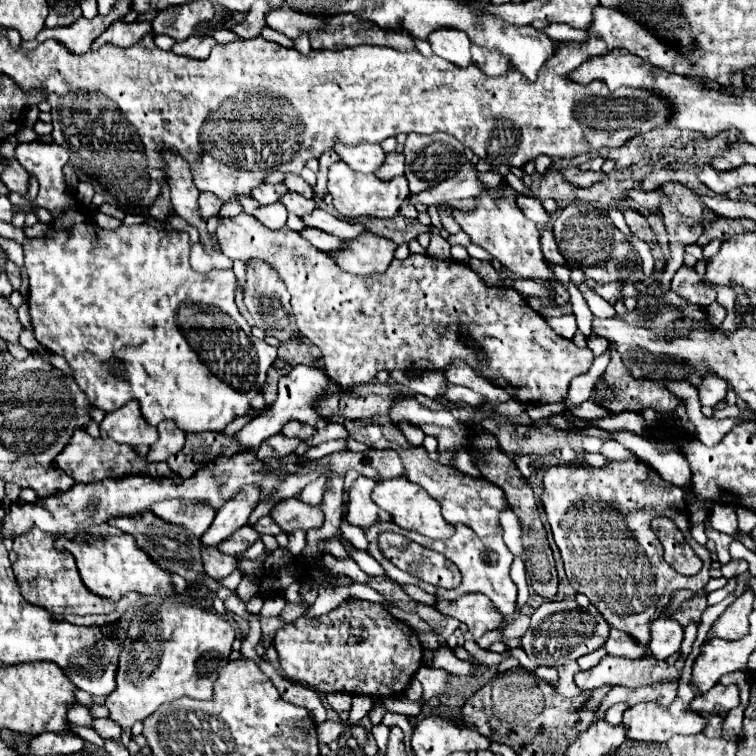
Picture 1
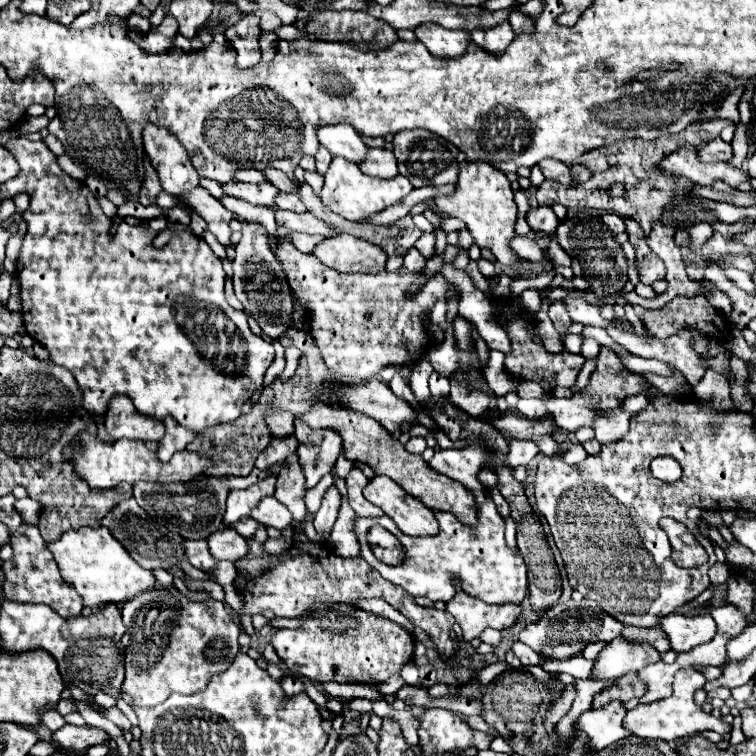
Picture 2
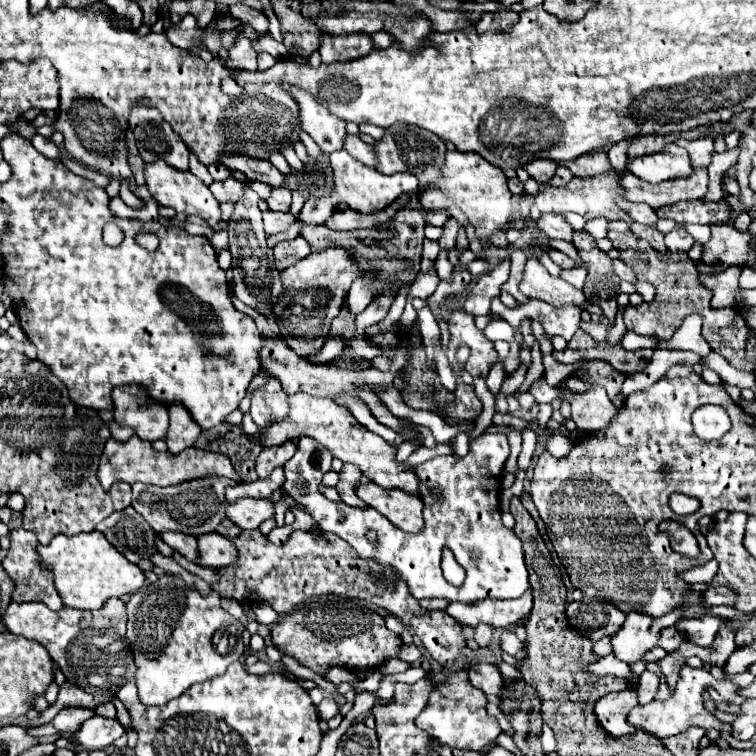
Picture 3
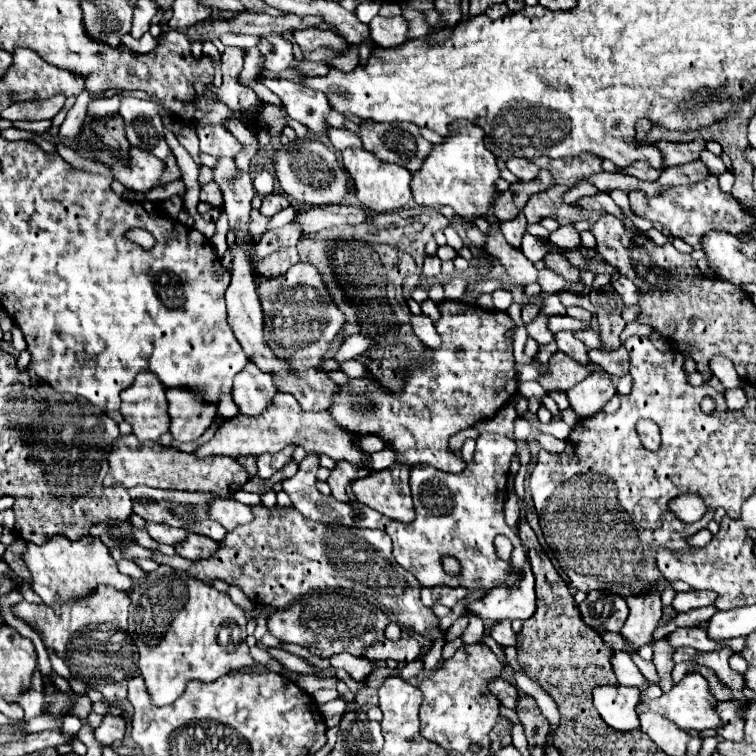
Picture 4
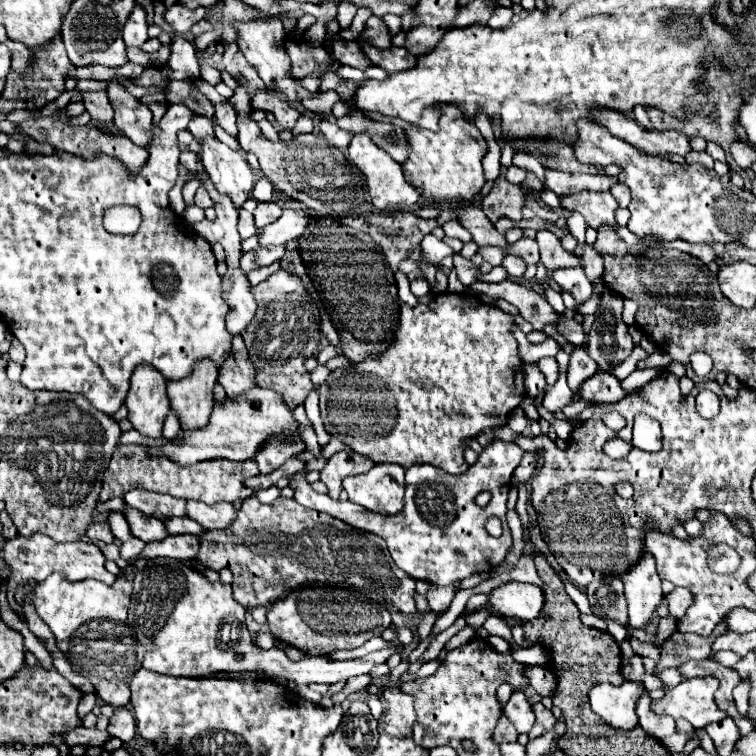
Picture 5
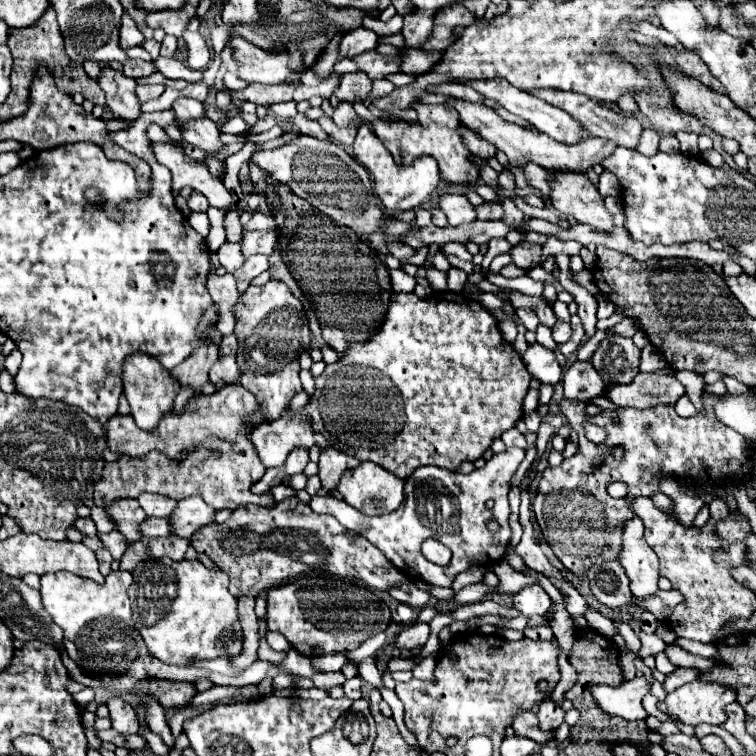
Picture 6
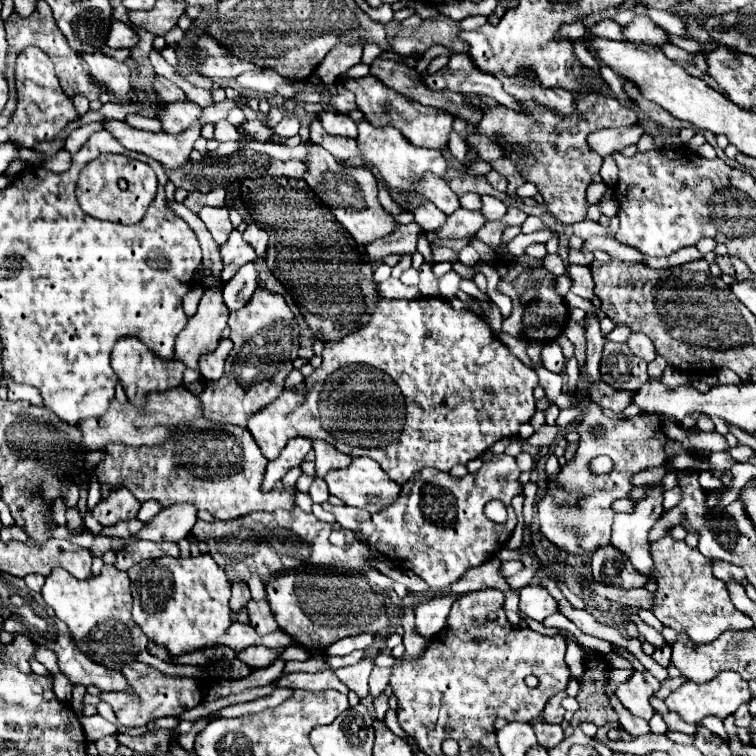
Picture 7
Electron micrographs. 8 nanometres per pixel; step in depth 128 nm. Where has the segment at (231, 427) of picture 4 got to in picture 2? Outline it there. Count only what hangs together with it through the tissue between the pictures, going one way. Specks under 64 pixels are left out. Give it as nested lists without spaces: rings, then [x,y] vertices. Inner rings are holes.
[[[316,404],[302,418],[312,428],[336,428],[336,432],[340,432],[340,436],[344,440],[342,452],[348,460],[360,460],[360,462],[368,464],[376,474],[384,474],[384,476],[396,480],[408,494],[422,500],[434,512],[450,512],[456,516],[456,520],[460,520],[462,524],[468,524],[472,528],[478,524],[478,516],[476,516],[478,508],[474,502],[474,494],[468,488],[464,488],[460,482],[430,468],[420,454],[408,454],[404,444],[400,440],[392,438],[392,434],[378,420],[364,416],[360,412],[352,412],[352,410],[332,410],[326,404]]]

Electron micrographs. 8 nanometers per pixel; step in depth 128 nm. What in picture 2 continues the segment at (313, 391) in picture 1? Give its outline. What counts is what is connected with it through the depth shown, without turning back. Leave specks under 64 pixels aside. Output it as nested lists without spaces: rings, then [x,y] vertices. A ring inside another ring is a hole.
[[[296,418],[298,430],[298,454],[300,464],[304,468],[306,486],[312,488],[322,474],[328,474],[342,452],[342,438],[332,428],[310,428],[304,420]]]

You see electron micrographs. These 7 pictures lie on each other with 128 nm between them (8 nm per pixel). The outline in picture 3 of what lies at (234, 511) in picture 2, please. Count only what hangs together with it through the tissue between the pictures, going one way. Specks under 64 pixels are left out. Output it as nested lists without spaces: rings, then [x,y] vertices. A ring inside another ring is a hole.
[[[283,467],[275,468],[268,478],[256,480],[250,484],[238,484],[234,488],[226,488],[226,500],[232,504],[238,498],[270,498],[285,481]]]

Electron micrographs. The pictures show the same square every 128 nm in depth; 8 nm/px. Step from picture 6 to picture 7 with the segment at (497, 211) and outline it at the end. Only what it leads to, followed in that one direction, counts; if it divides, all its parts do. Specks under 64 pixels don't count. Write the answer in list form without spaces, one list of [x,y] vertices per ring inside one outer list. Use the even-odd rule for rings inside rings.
[[[458,208],[454,212],[454,216],[450,216],[440,230],[436,230],[428,236],[428,242],[440,240],[440,238],[466,238],[466,236],[478,232],[484,222],[486,222],[486,216],[482,212]]]

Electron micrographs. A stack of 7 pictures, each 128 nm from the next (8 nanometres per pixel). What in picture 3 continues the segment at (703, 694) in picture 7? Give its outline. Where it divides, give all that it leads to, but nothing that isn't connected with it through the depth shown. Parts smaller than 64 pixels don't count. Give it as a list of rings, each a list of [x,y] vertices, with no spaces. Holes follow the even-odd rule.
[[[682,666],[680,670],[680,678],[678,678],[675,692],[668,700],[652,700],[650,704],[644,706],[636,706],[630,714],[628,714],[628,724],[632,724],[638,730],[644,730],[656,738],[668,738],[668,736],[676,736],[692,726],[710,730],[724,730],[724,724],[720,720],[716,720],[702,702],[702,692],[704,688],[712,682],[712,674],[704,668],[690,668],[690,666]]]

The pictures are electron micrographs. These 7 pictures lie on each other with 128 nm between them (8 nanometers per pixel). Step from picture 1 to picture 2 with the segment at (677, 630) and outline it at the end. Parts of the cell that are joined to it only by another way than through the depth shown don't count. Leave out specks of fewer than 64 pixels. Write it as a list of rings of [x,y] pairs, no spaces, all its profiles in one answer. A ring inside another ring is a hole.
[[[702,612],[696,618],[688,618],[682,614],[670,614],[664,616],[660,622],[660,628],[664,630],[670,646],[674,652],[688,652],[690,648],[704,644],[706,640],[712,640],[716,632],[716,624],[710,614]]]

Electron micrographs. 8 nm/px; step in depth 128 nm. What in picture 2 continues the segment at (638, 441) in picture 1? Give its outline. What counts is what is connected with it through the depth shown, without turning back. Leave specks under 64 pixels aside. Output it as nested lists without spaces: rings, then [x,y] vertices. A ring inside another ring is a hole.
[[[622,408],[600,410],[598,416],[594,418],[594,432],[600,444],[618,442],[628,430],[630,430],[630,414]],[[656,456],[652,460],[652,474],[664,482],[676,482],[680,480],[682,466],[676,460],[672,460],[672,456]]]

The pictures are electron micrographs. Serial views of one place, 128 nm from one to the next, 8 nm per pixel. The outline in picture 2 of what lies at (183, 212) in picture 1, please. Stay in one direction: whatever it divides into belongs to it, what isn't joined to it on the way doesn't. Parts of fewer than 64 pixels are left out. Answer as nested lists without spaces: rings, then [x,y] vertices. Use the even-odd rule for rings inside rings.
[[[148,126],[144,130],[144,148],[168,194],[182,196],[198,186],[198,172],[186,148],[166,128]]]

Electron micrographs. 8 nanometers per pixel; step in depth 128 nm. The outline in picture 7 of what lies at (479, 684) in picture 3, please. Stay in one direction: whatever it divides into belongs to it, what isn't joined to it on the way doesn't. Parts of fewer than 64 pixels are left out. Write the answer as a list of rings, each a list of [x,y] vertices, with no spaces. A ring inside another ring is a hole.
[[[534,722],[532,724],[534,732],[536,732],[536,738],[538,738],[538,744],[544,746],[544,748],[554,748],[562,742],[564,738],[564,732],[560,726],[550,726],[546,722]]]

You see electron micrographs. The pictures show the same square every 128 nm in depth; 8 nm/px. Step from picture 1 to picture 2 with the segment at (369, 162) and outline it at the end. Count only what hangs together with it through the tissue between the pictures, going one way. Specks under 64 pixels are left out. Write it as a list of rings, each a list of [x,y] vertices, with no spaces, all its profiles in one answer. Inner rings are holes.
[[[350,124],[324,126],[320,128],[318,136],[320,136],[320,144],[326,146],[332,152],[332,156],[342,156],[346,160],[352,160],[354,164],[364,162],[368,154],[368,146]]]

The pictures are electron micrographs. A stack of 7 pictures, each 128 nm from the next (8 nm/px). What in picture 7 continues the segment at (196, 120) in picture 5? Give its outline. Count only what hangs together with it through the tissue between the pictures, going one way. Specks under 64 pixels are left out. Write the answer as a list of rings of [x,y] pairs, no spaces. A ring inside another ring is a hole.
[[[156,78],[152,86],[154,86],[156,94],[158,94],[158,100],[164,102],[164,104],[186,102],[186,100],[188,100],[188,96],[186,96],[186,94],[184,94],[176,84],[172,84],[172,82],[166,80],[166,78]]]

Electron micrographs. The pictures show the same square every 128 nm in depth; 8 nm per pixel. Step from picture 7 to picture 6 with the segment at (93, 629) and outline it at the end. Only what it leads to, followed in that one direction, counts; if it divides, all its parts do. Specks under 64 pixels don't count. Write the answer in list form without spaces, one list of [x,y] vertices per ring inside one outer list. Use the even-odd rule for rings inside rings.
[[[72,572],[44,574],[40,580],[44,610],[64,630],[64,648],[78,666],[92,666],[98,658],[106,658],[104,662],[108,664],[118,664],[146,656],[144,640],[134,628],[130,600],[126,594],[128,586],[132,584],[130,572],[110,572],[106,576],[106,584],[96,584],[94,580],[80,578]]]

